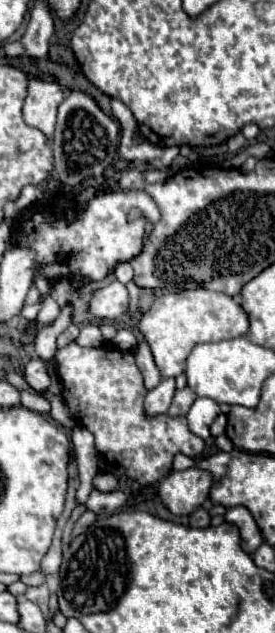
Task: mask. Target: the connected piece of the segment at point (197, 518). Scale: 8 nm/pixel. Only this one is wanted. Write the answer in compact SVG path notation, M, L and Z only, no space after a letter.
M198 508L192 516L190 516L190 526L192 528L208 528L210 526L210 516L204 508Z

